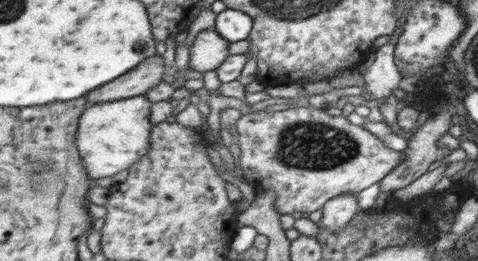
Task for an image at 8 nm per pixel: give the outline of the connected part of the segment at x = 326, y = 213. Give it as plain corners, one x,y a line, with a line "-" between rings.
356,193
338,194
323,205
318,223
321,229
331,232
342,231
347,222
358,212

